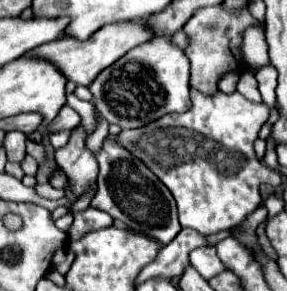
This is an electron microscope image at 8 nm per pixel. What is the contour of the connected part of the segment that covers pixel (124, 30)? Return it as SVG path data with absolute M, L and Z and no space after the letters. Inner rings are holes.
M135 20L135 22L119 22L119 24L109 24L109 26L103 26L101 30L97 30L95 34L91 34L89 40L75 40L75 38L69 38L69 36L63 36L63 38L57 38L53 42L47 42L43 46L37 46L35 50L31 50L31 54L25 54L25 56L31 56L31 58L41 58L41 60L47 60L51 62L53 66L61 68L61 74L79 84L79 86L89 86L97 74L101 70L105 70L107 66L111 66L115 60L119 60L123 54L127 54L131 48L139 46L141 42L147 42L149 38L153 38L155 34L151 30L147 30L143 26L141 20Z

